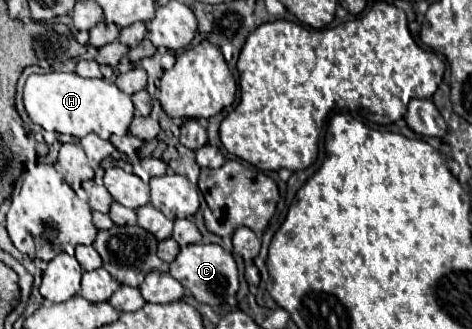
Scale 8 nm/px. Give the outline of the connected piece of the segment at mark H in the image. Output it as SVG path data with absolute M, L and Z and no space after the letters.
M100 65L101 78L81 78L77 74L49 72L49 74L31 74L25 82L23 102L29 118L43 126L45 130L69 134L83 138L89 132L107 140L117 134L123 136L129 130L133 120L133 102L129 94L121 92L115 86L116 75L109 65Z

